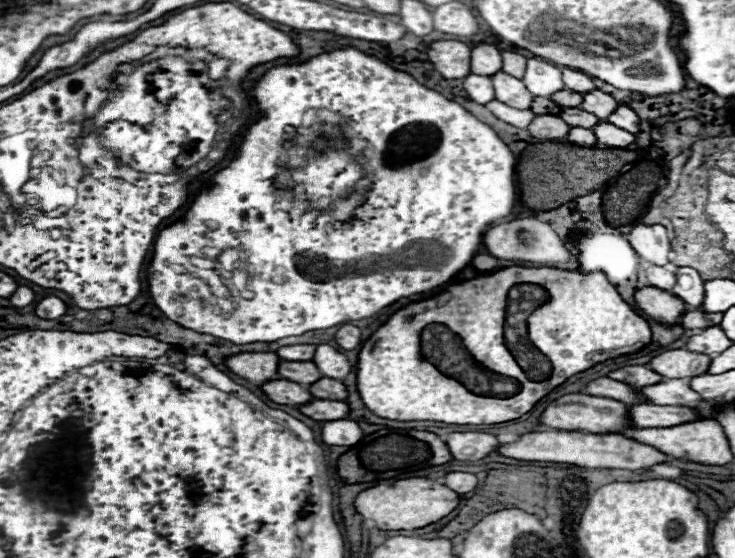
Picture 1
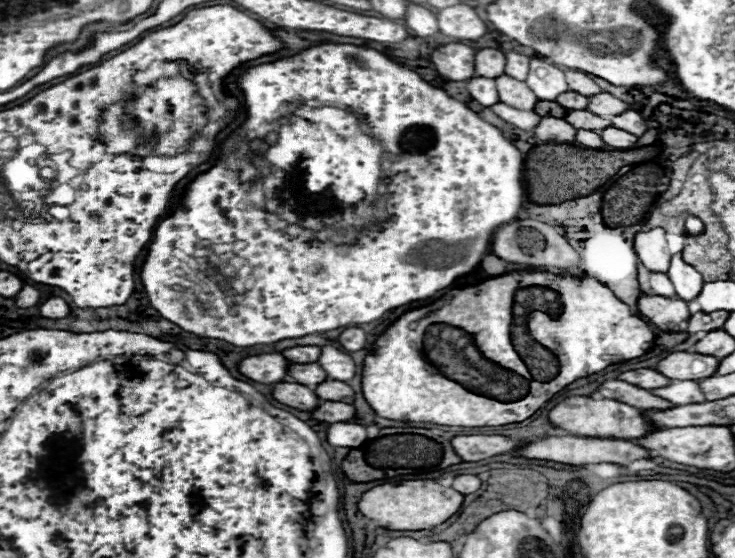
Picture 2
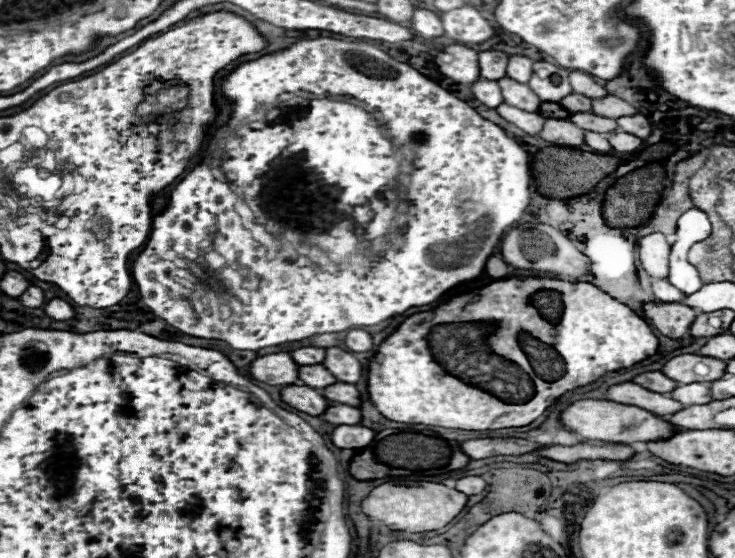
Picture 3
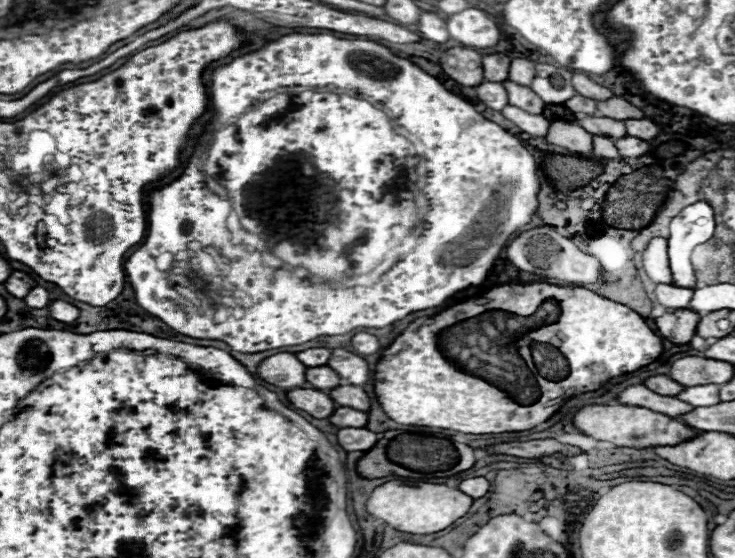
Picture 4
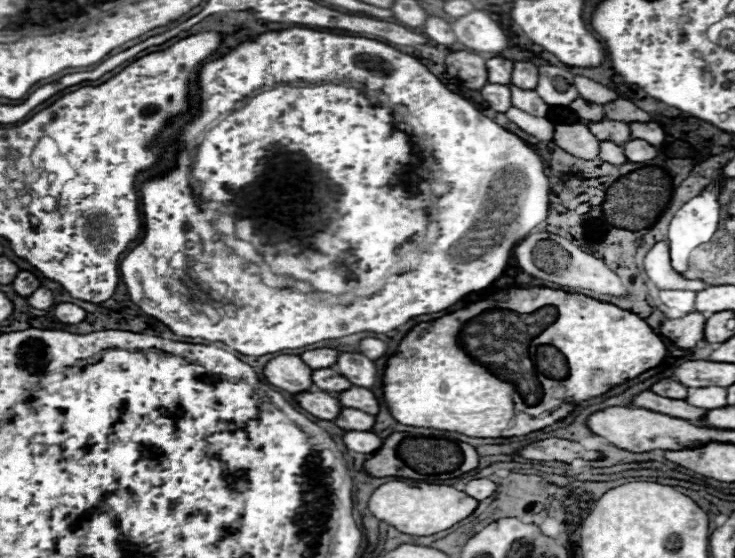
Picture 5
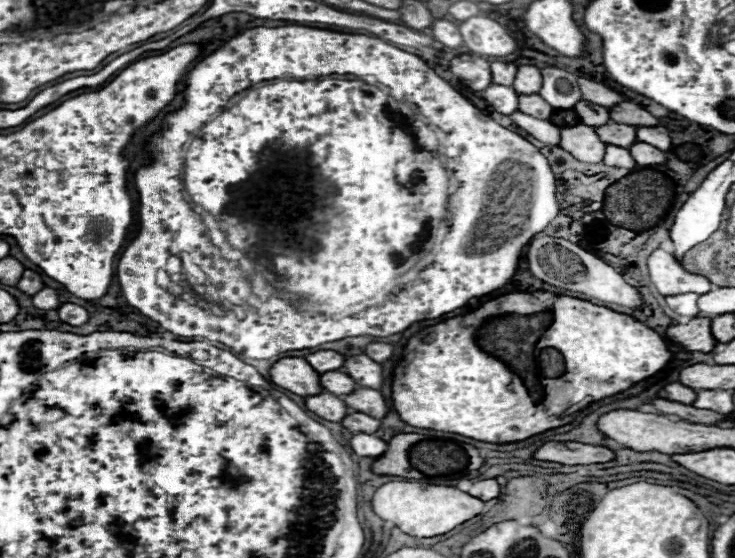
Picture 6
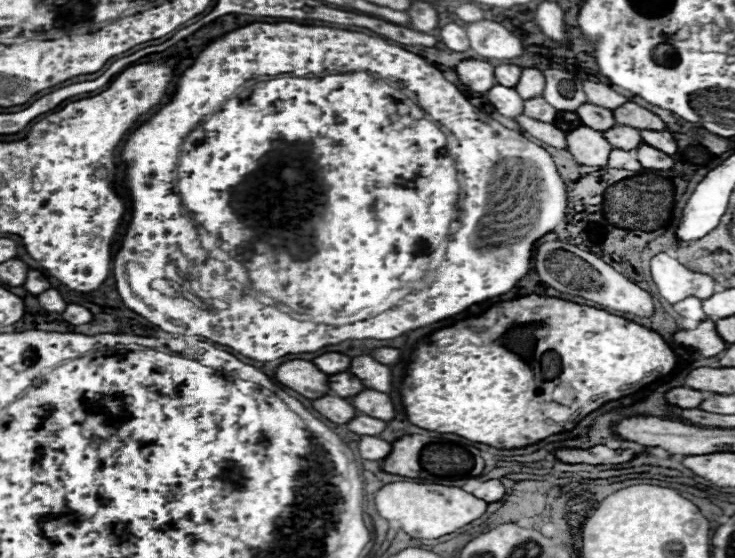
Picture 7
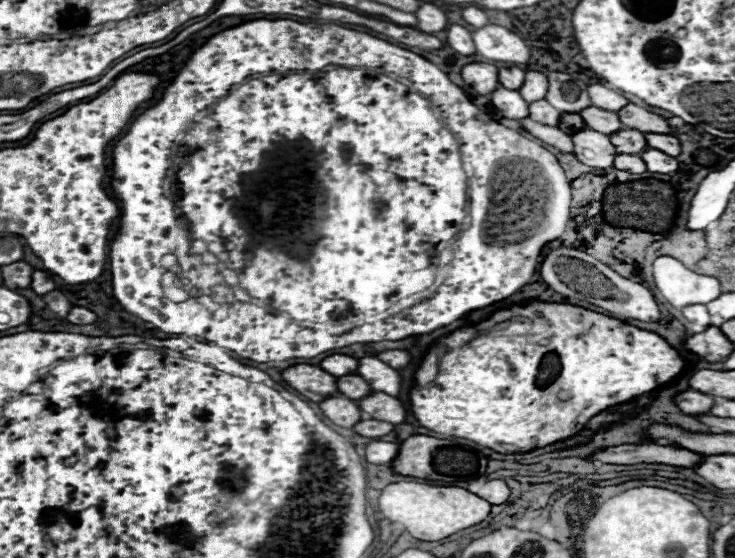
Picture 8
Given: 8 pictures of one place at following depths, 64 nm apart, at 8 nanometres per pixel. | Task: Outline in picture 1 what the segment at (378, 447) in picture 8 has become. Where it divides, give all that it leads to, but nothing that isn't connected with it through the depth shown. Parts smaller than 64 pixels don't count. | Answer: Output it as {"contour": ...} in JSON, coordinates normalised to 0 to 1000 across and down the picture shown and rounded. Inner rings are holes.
{"contour":[[[452,753],[441,756],[438,789],[449,799],[482,799],[495,785],[493,767],[479,753]]]}

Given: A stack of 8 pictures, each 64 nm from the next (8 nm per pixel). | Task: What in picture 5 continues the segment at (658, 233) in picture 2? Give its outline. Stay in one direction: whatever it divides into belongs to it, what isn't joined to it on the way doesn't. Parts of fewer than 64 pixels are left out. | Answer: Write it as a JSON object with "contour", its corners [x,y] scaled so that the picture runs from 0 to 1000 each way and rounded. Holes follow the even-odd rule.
{"contour":[[[895,434],[893,441],[887,441],[882,448],[882,455],[876,459],[876,480],[879,480],[882,498],[898,520],[944,520],[944,523],[952,523],[961,516],[958,505],[936,502],[914,480],[912,448],[903,434]]]}

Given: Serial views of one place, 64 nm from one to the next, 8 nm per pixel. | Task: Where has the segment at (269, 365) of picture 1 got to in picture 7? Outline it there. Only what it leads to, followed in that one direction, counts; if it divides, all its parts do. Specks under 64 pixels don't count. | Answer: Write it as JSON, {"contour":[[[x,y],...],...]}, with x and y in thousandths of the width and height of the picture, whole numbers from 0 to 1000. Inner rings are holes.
{"contour":[[[416,645],[386,649],[376,667],[376,681],[422,717],[449,706],[446,674],[438,663],[430,663],[430,656]]]}

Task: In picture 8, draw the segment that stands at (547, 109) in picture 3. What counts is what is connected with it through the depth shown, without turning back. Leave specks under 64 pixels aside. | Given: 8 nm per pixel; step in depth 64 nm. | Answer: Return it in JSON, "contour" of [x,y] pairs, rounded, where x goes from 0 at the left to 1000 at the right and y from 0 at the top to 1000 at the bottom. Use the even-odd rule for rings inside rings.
{"contour":[[[767,204],[767,208],[762,211],[759,229],[762,229],[765,237],[770,237],[770,240],[781,240],[781,237],[786,237],[786,233],[795,233],[797,222],[795,222],[795,215],[792,215],[789,204]]]}

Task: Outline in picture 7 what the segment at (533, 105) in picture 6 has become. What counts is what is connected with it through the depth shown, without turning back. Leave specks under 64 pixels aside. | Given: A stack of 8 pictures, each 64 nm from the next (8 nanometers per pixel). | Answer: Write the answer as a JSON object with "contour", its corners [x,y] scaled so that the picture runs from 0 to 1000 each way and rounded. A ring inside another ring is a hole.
{"contour":[[[737,172],[716,179],[713,204],[727,211],[727,215],[735,215],[735,219],[754,219],[754,211],[756,211],[756,197]]]}

